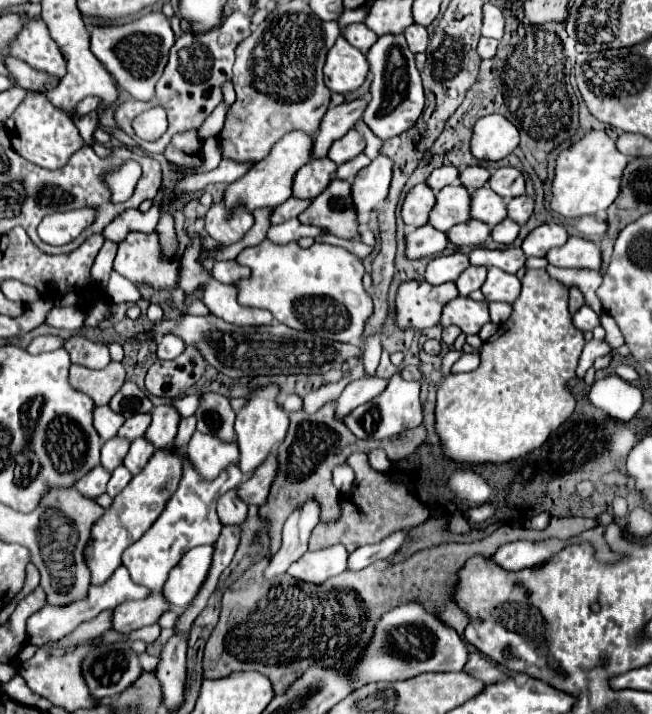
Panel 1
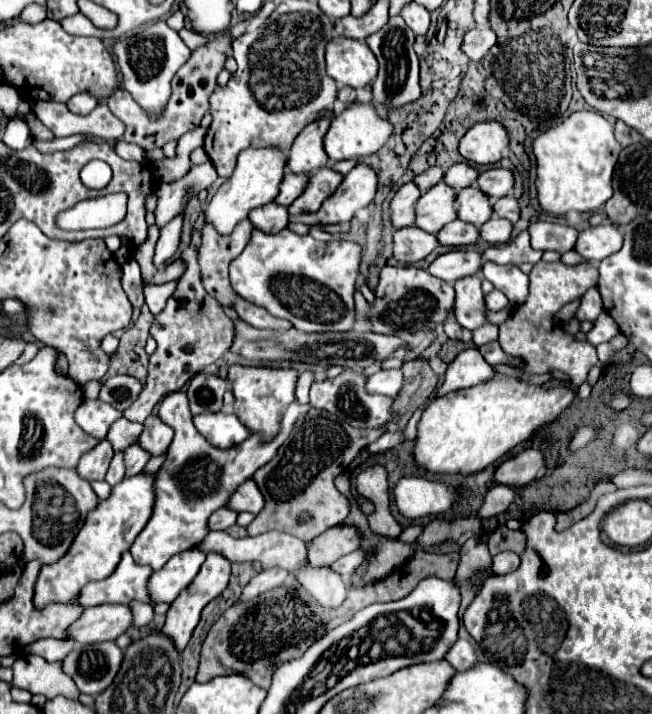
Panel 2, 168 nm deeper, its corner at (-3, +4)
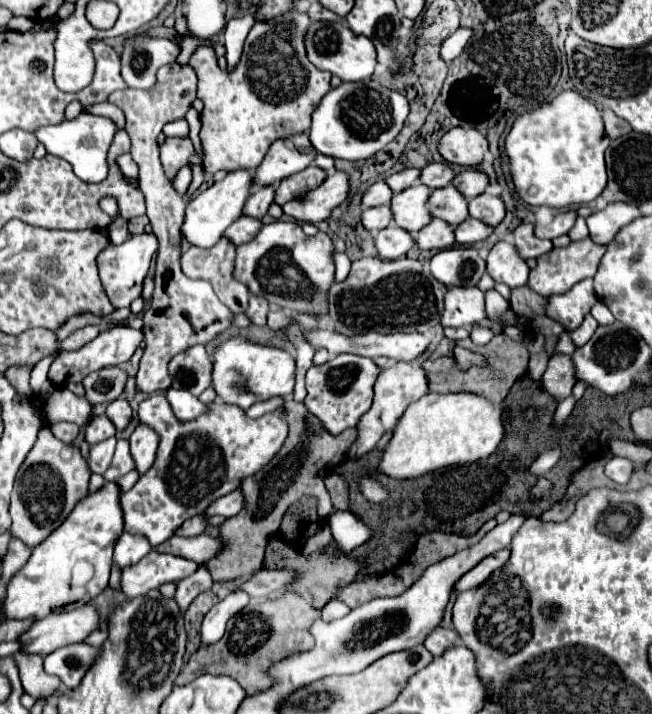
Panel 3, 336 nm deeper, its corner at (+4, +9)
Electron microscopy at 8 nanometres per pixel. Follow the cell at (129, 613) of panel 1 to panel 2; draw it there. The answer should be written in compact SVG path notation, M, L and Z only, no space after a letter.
M96 605L82 611L82 615L66 629L66 639L78 643L110 641L122 635L132 623L132 611L128 605Z

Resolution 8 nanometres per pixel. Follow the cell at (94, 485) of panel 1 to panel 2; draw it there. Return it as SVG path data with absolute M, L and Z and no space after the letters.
M108 439L98 441L96 447L92 447L86 455L82 455L80 463L78 463L78 473L88 479L88 481L102 481L106 475L106 467L110 465L114 451Z

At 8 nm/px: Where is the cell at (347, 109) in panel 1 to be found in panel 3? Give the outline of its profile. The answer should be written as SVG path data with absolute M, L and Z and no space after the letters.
M307 132L291 138L279 138L271 144L265 160L255 172L255 184L279 184L283 178L305 170L315 160L315 148L311 146Z

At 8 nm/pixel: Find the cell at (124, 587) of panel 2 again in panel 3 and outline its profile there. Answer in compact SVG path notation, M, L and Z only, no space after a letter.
M123 532L121 538L115 544L113 562L123 570L125 566L131 566L131 564L139 562L149 550L151 550L151 546L149 546L149 542L145 538Z

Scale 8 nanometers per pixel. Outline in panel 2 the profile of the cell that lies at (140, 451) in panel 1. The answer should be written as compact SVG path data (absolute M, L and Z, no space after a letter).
M138 443L130 445L124 449L124 461L126 461L126 477L134 477L138 473L142 473L142 467L148 463L150 455L146 455L146 451L142 451L142 447Z

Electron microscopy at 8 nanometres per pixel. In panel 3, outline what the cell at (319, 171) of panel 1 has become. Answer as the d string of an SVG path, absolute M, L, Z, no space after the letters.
M261 186L257 188L257 192L253 192L249 196L249 200L245 202L243 214L253 216L253 218L263 218L267 214L267 208L271 206L275 198L275 186Z

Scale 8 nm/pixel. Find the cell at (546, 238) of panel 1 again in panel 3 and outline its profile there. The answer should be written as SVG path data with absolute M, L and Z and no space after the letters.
M563 212L563 214L555 216L555 220L549 226L537 228L537 236L539 238L549 238L549 240L553 240L557 236L563 236L563 234L567 234L573 228L575 218L577 218L575 212Z

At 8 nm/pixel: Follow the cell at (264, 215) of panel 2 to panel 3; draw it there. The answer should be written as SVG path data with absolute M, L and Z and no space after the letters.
M239 216L227 230L225 236L237 246L243 242L249 242L251 238L255 238L255 232L259 232L263 228L263 222L259 218L247 218L247 216Z

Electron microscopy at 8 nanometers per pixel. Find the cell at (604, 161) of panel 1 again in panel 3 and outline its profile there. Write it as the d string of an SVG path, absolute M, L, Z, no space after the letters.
M567 90L561 92L553 102L543 104L533 112L525 112L517 116L511 126L511 132L505 140L505 152L511 164L511 176L515 182L515 190L531 206L551 206L551 208L567 208L575 204L589 204L593 202L603 188L607 186L607 172L605 172L605 150L609 146L609 138L605 134L605 126L601 120L599 108L583 98L581 94Z

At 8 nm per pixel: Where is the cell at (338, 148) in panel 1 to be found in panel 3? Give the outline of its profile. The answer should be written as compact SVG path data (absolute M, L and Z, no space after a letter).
M373 80L343 82L339 88L333 88L313 112L309 140L313 148L325 156L353 162L365 160L383 150L399 134L407 114L409 104L403 94L389 90Z

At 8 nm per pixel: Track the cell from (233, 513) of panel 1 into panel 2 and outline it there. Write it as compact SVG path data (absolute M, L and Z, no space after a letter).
M222 507L222 509L214 511L214 515L208 519L208 529L210 531L224 531L236 523L236 517L238 515L234 515L234 511L230 511L228 507Z

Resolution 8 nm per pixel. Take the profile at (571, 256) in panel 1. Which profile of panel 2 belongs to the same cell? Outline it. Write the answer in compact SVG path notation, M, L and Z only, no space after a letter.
M608 221L606 225L588 227L578 235L576 251L588 261L602 261L622 247L622 229Z

